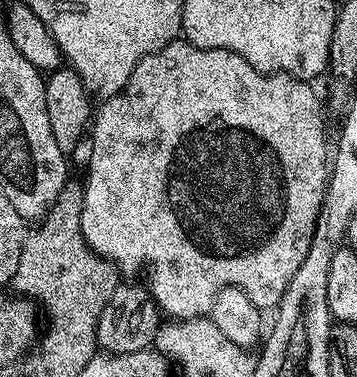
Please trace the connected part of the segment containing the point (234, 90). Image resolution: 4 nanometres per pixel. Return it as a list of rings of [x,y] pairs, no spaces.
[[[186,39],[170,41],[161,47],[161,51],[145,55],[145,59],[137,63],[133,75],[129,75],[129,83],[125,83],[122,91],[106,98],[100,109],[98,106],[89,129],[91,158],[85,167],[87,181],[82,182],[83,206],[79,212],[79,233],[87,240],[86,248],[102,260],[110,261],[124,274],[135,273],[144,265],[147,268],[145,281],[151,295],[160,310],[171,319],[210,314],[215,292],[226,285],[245,291],[261,311],[274,310],[293,275],[297,275],[297,267],[301,267],[309,255],[315,224],[319,222],[323,198],[327,196],[327,133],[323,130],[323,105],[315,94],[315,87],[287,73],[262,73],[233,51],[202,49]]]

